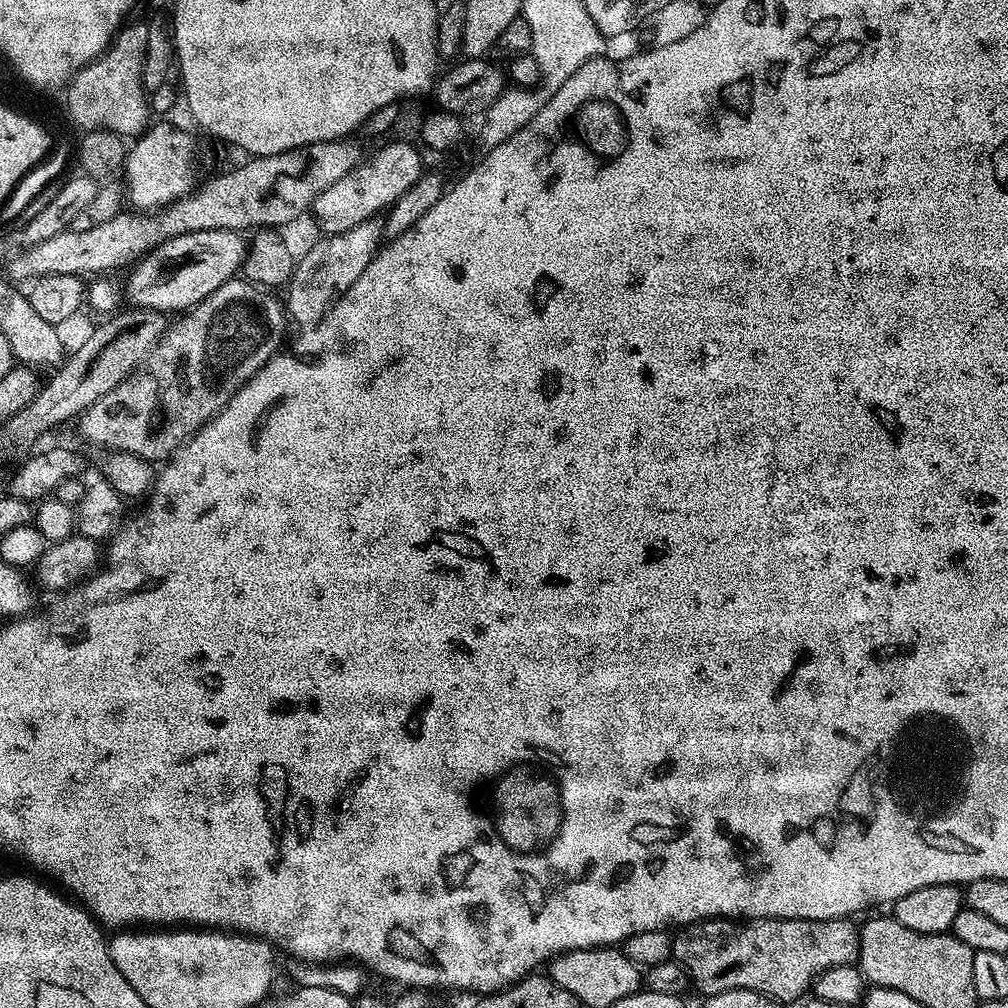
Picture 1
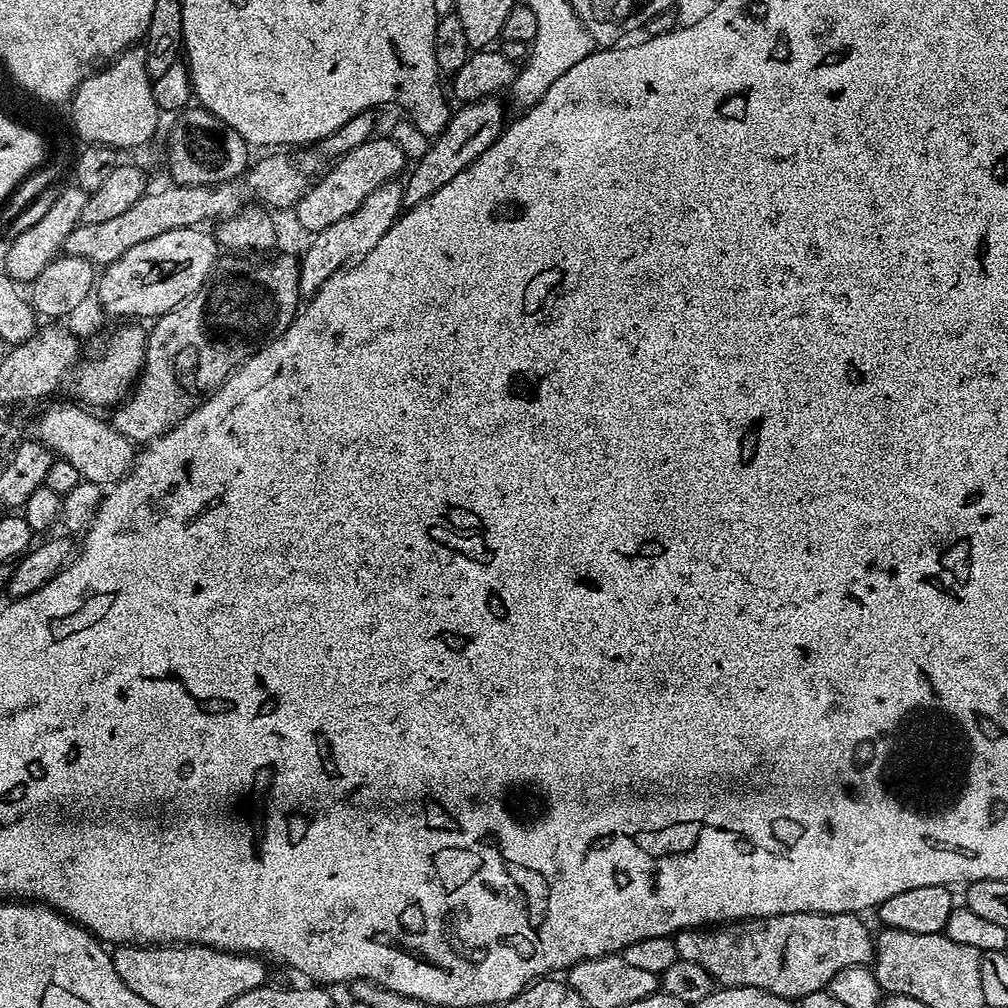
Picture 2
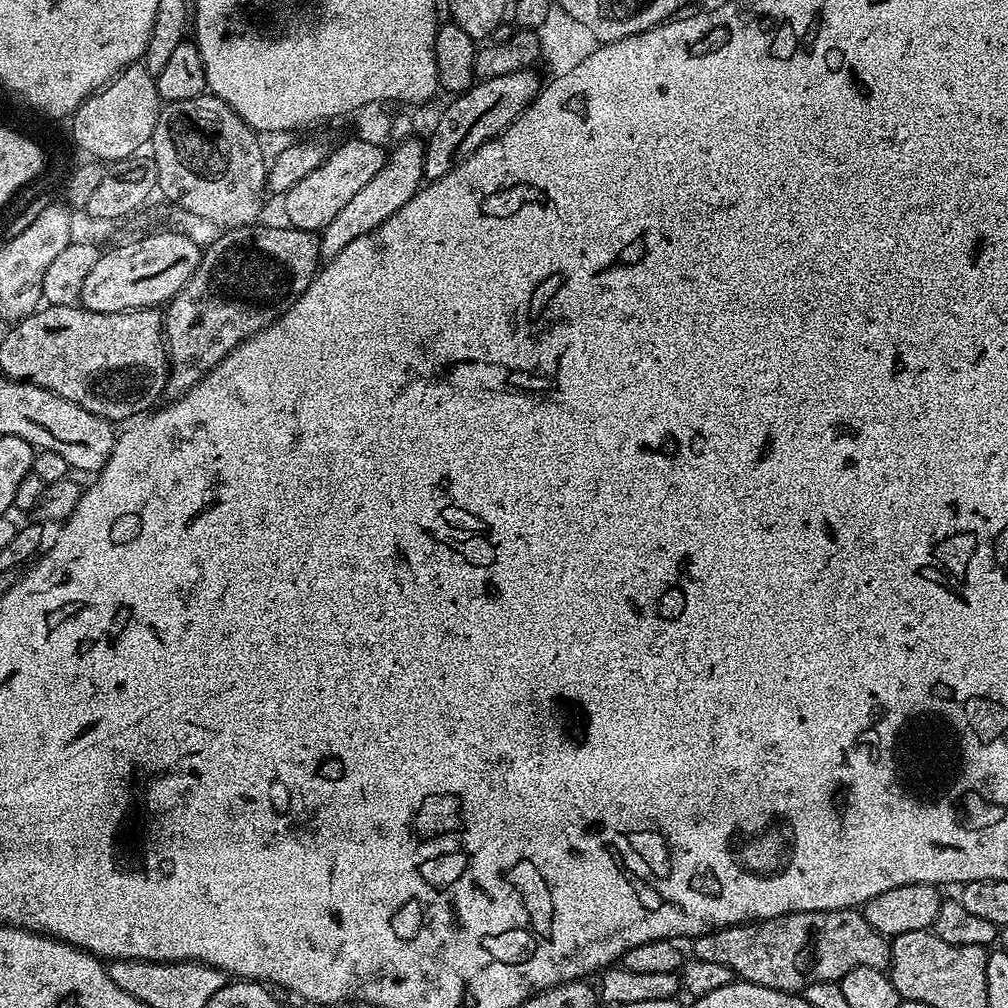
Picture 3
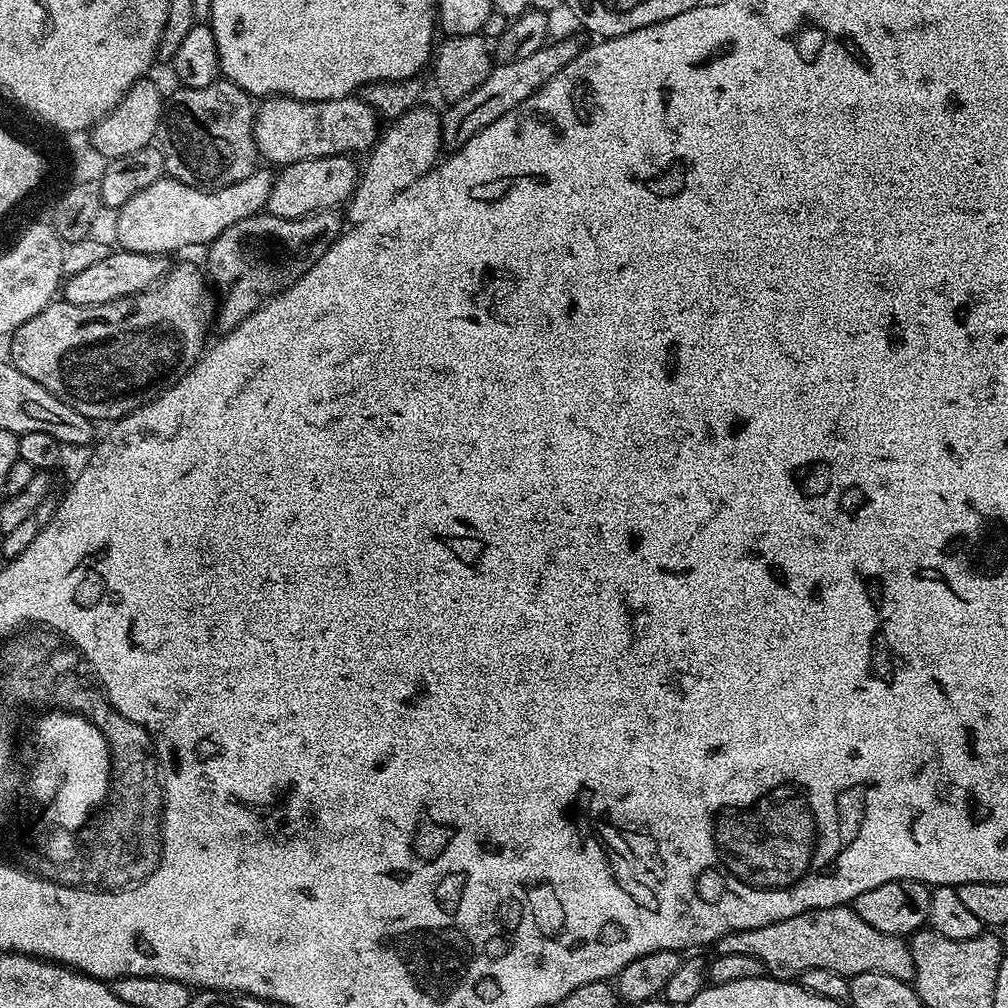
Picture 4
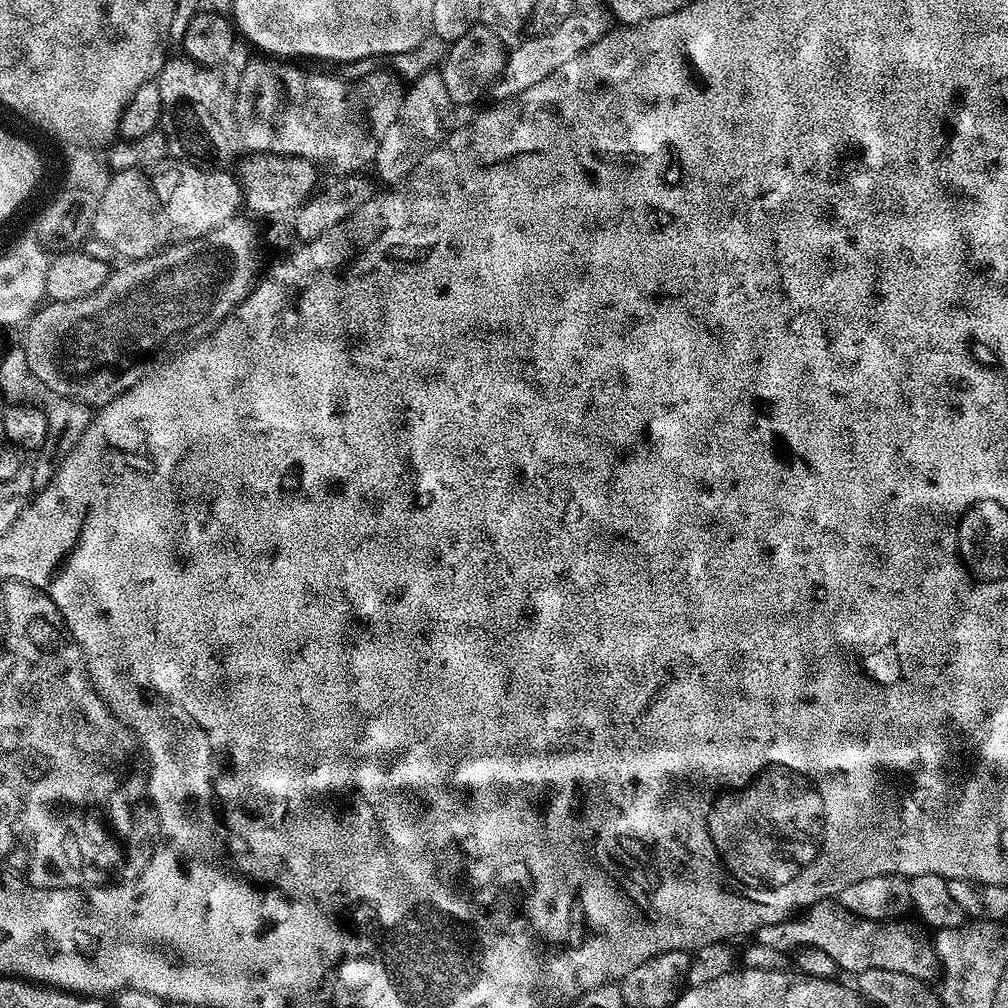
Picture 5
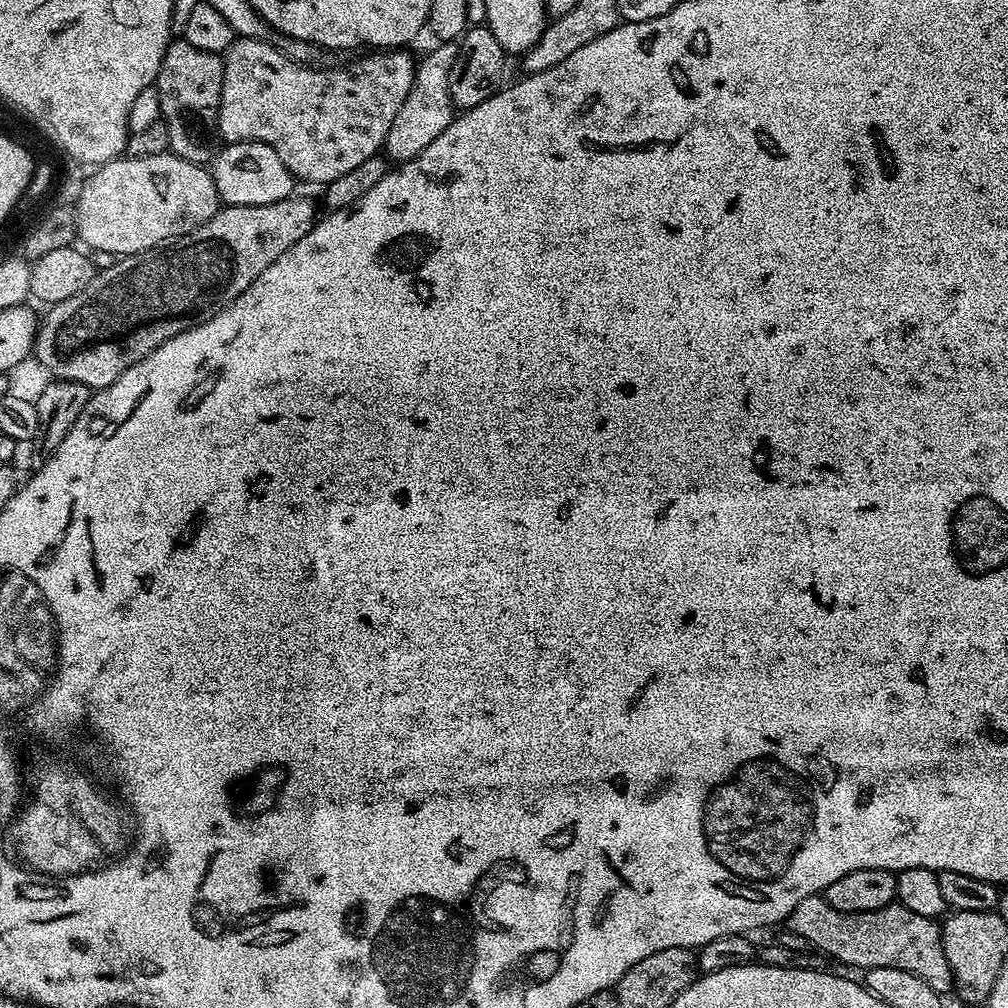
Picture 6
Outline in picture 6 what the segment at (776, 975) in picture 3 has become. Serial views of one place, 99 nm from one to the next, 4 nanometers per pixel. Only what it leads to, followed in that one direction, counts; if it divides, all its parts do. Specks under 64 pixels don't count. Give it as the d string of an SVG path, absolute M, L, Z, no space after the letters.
M823 895L811 896L798 902L786 924L806 943L813 944L808 946L817 953L825 957L833 956L840 964L849 964L859 970L894 966L910 974L918 974L918 978L925 980L938 993L948 994L953 991L952 970L950 962L946 962L942 946L941 925L922 914L914 914L914 910L906 910L906 906L898 902L873 912L843 912L834 910L834 906L830 906Z

